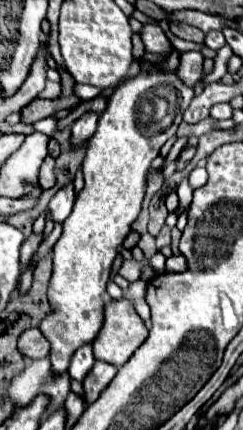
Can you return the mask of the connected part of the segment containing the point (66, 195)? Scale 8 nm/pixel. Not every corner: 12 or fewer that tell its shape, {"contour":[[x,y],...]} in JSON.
{"contour":[[67,184],[53,196],[45,216],[63,224],[73,210],[75,190]]}

